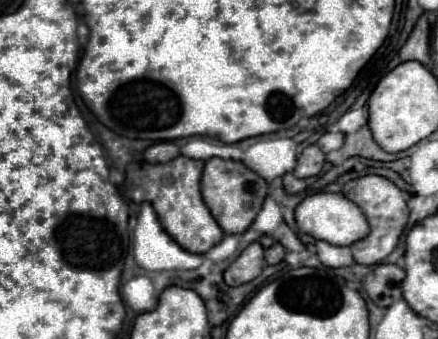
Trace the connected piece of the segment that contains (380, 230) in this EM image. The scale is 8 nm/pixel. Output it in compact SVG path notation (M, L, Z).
M363 176L363 178L355 178L355 180L349 180L347 184L343 184L341 194L345 198L349 198L351 202L355 202L357 206L361 206L361 210L369 222L369 234L365 238L357 240L355 244L351 244L355 262L367 264L367 266L383 262L395 250L399 236L403 234L403 228L409 218L409 210L407 210L401 190L383 176Z

